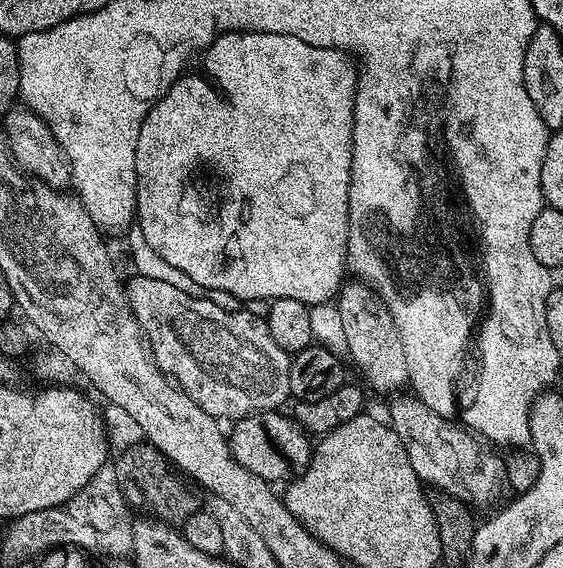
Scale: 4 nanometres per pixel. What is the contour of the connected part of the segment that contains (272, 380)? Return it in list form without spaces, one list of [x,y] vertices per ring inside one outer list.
[[[141,274],[132,276],[129,281],[127,279],[126,293],[158,368],[181,386],[202,412],[210,412],[210,416],[217,420],[235,420],[248,414],[260,414],[263,410],[280,410],[283,402],[289,401],[292,359],[278,348],[278,344],[274,344],[274,336],[270,336],[265,319],[254,316],[247,308],[226,312],[226,308],[210,304],[207,296],[186,296],[186,292],[165,284],[163,280],[150,280],[150,276]]]

